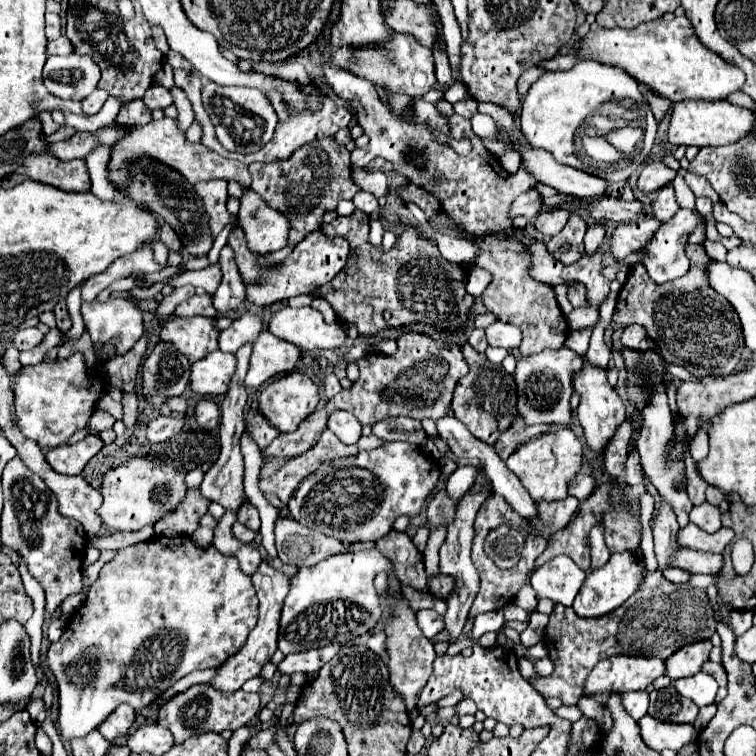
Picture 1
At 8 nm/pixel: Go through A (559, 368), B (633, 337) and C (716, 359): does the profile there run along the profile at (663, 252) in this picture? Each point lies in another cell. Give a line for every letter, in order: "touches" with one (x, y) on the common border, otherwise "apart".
A: apart
B: apart
C: touches (680, 276)

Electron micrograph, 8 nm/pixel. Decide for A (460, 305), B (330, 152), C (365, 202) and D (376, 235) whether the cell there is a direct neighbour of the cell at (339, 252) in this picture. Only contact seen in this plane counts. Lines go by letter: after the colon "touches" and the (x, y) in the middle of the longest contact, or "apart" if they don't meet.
A: touches (337, 235)
B: touches (307, 235)
C: apart
D: apart

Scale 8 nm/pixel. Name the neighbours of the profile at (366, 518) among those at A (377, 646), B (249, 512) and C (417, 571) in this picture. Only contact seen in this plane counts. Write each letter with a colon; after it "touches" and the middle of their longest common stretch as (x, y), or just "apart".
A: apart
B: apart
C: touches (384, 536)

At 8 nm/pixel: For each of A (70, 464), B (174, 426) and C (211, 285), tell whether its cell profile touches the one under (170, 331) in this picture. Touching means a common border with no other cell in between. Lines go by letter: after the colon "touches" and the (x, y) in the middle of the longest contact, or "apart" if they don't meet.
A: apart
B: apart
C: apart

